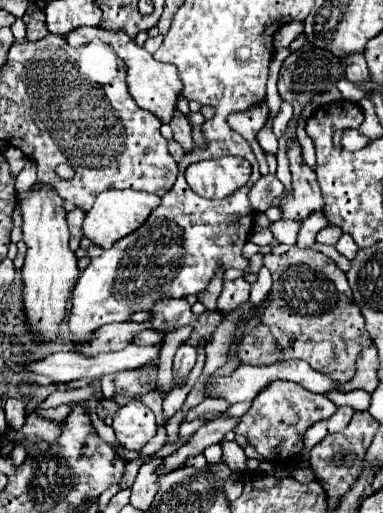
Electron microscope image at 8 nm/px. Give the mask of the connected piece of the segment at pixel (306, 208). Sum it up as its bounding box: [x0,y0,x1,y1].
[281,139,323,219]

